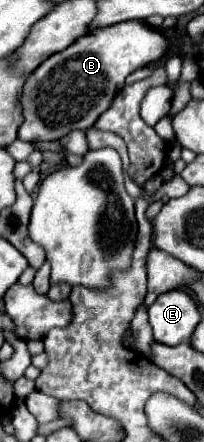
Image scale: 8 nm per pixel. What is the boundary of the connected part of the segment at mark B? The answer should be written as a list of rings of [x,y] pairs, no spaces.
[[[135,20],[109,28],[97,28],[85,36],[79,36],[79,40],[49,56],[33,74],[29,74],[19,100],[23,112],[19,138],[27,142],[31,142],[29,138],[61,140],[71,130],[87,130],[111,106],[111,100],[123,86],[125,78],[133,70],[157,62],[165,50],[165,36]]]

